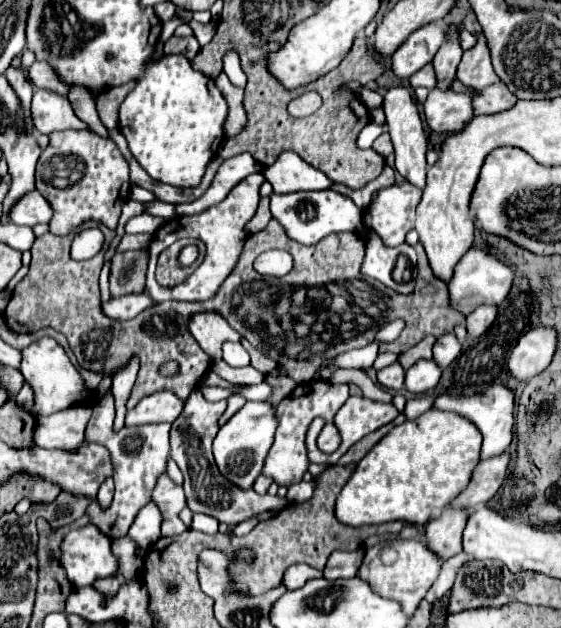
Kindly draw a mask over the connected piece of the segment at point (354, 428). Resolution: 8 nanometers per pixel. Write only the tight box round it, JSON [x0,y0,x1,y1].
[305,396,397,464]

